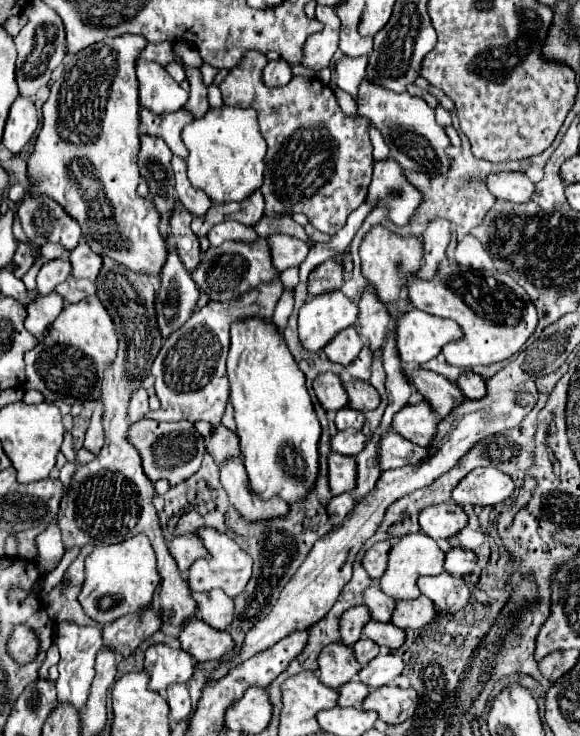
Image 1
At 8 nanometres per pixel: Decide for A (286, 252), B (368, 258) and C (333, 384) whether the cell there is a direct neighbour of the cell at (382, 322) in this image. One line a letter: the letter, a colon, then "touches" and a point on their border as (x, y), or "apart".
A: apart
B: touches (377, 293)
C: apart

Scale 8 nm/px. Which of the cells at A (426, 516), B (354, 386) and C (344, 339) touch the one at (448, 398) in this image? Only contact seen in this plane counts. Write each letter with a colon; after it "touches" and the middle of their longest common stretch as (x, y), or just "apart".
A: apart
B: apart
C: apart

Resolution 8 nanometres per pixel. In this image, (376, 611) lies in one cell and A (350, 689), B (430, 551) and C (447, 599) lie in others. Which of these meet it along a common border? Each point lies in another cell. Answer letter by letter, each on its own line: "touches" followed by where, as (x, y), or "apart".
A: apart
B: touches (385, 593)
C: apart

